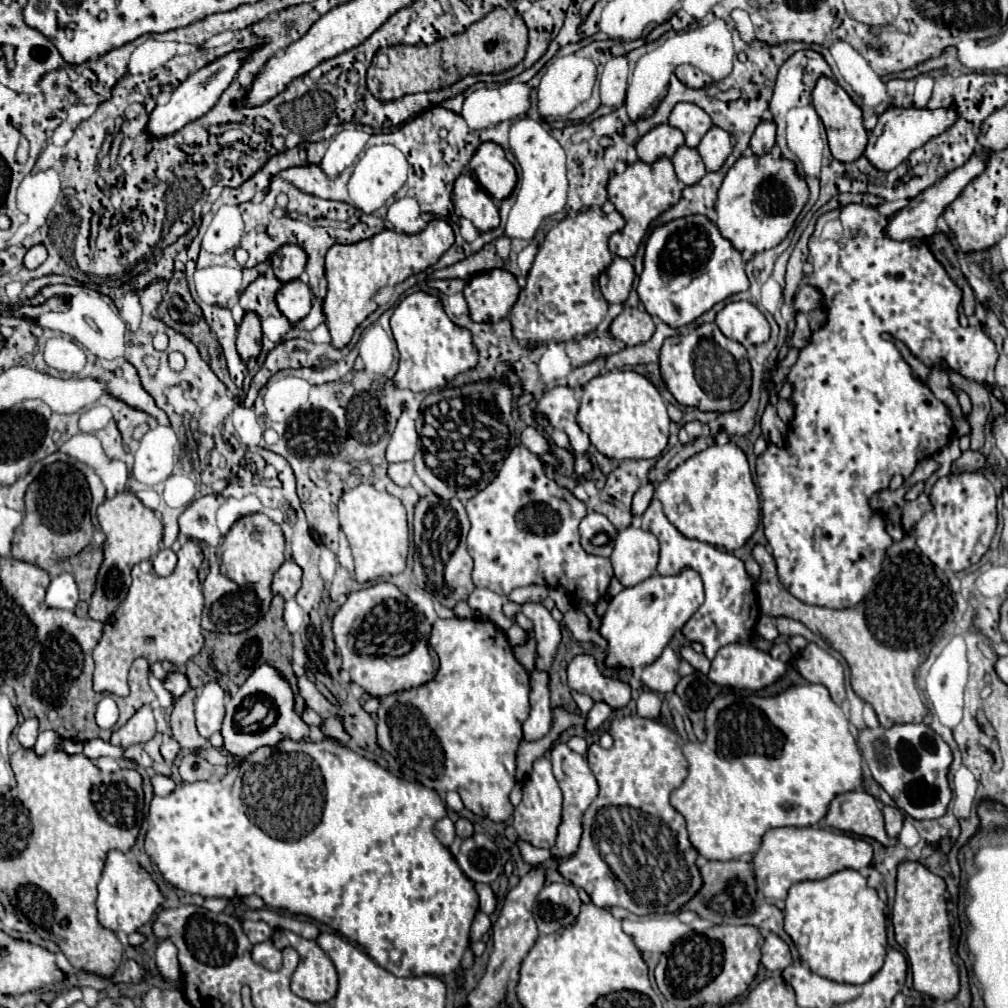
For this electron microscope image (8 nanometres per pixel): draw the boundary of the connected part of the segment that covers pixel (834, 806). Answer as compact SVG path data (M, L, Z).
M850 791L834 797L826 815L826 825L876 839L884 847L890 845L880 803L866 791Z

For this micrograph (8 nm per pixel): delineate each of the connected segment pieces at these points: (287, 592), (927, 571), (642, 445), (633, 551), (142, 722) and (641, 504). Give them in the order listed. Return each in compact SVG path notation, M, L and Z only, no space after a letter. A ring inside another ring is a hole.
M286 559L284 565L274 573L272 593L282 595L284 601L288 601L298 593L300 581L302 581L302 569L292 559Z
M912 535L888 549L876 587L864 597L864 601L840 611L812 607L792 597L780 583L774 557L766 547L756 545L752 555L762 569L756 593L764 615L796 619L812 633L824 637L824 641L850 665L850 685L854 693L874 707L882 727L892 727L896 723L922 723L928 709L914 685L914 669L926 661L932 645L942 639L944 625L954 611L954 597L944 571L922 555Z
M610 371L584 385L576 415L590 443L608 459L654 459L668 445L670 417L656 387L636 371Z
M626 527L618 531L614 551L610 555L614 577L624 585L632 587L648 579L658 565L658 541L652 533Z
M142 705L124 727L120 727L118 731L112 733L110 743L112 745L139 745L144 748L146 741L150 741L156 733L156 721L154 721L154 713L150 705Z
M648 483L642 485L632 499L632 515L642 515L644 509L650 505L652 495L654 495L654 485L648 485Z

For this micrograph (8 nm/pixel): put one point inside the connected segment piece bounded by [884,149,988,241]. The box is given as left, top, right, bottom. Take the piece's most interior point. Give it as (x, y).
(917, 220)

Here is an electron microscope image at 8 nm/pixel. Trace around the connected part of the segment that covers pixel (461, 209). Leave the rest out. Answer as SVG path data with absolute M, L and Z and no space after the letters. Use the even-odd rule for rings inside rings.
M460 175L454 183L454 213L470 219L480 233L492 231L500 223L492 197L472 175Z

